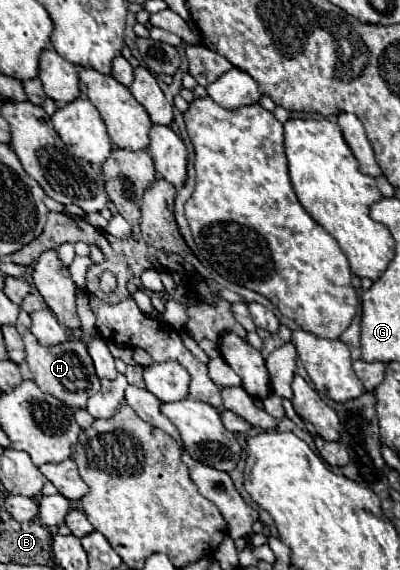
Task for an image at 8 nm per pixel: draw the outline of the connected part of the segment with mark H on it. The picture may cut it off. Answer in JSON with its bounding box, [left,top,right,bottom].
[24,288,98,408]

